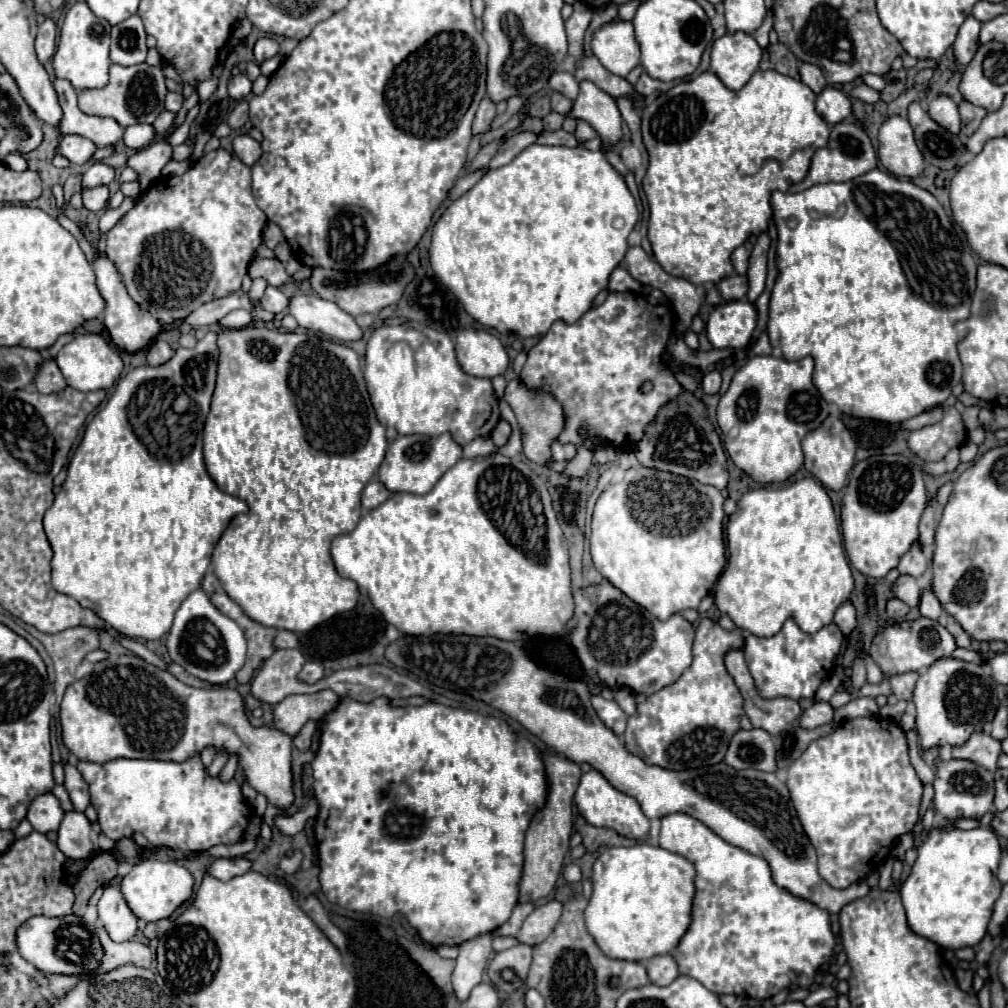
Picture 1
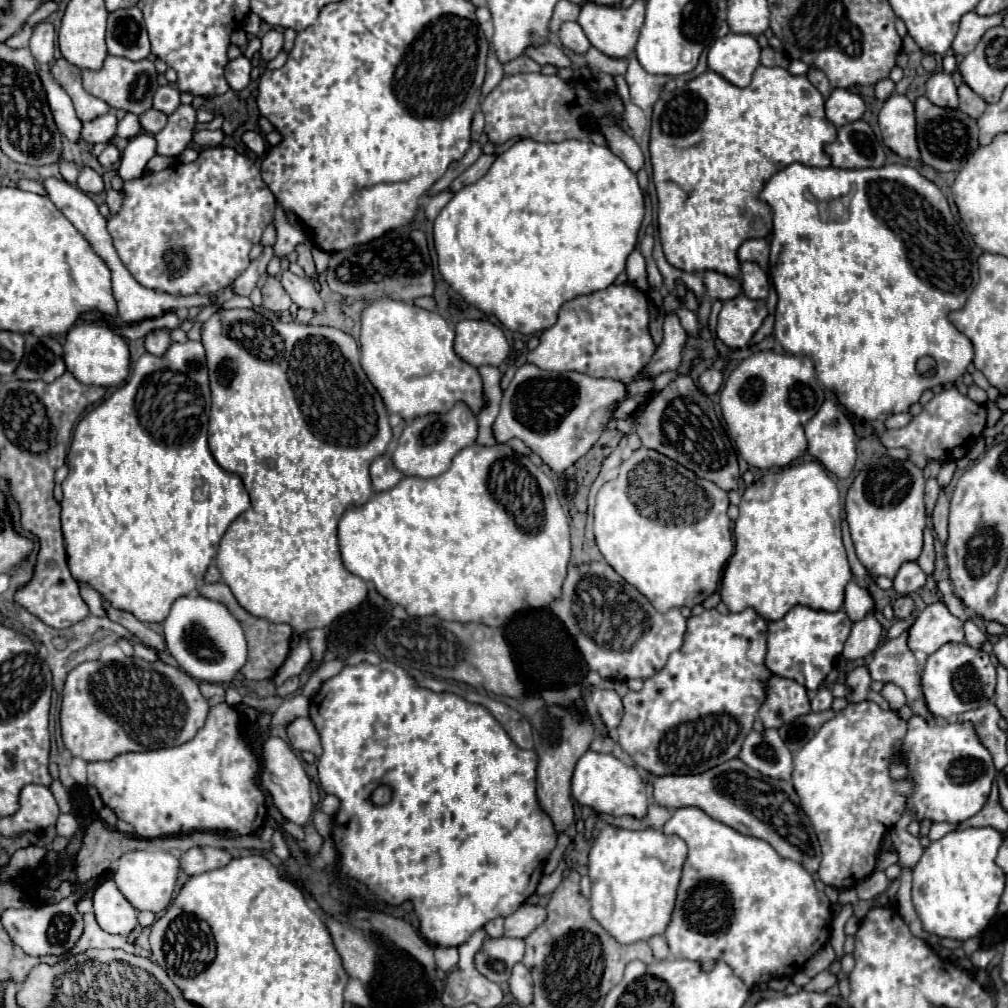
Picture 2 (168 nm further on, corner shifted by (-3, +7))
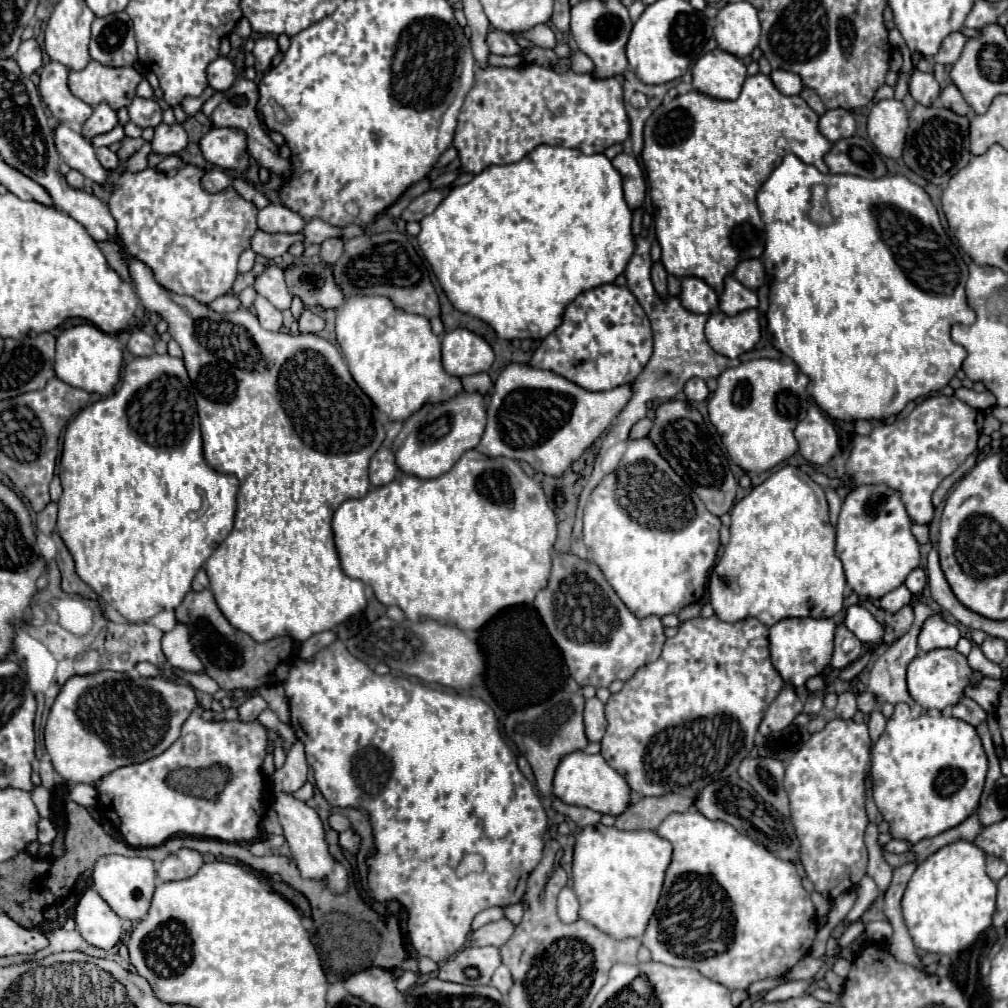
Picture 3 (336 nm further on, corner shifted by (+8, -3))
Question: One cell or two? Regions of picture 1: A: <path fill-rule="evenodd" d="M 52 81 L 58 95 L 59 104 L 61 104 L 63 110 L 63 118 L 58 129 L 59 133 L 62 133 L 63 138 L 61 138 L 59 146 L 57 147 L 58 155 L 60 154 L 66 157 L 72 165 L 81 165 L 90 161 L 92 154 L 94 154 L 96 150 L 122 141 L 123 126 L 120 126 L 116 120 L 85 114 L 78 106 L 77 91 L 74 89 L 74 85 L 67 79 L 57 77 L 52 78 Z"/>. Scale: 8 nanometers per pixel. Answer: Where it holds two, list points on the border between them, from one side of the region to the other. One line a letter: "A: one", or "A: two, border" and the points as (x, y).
A: two, border (63, 135), (68, 133), (84, 135), (99, 148)

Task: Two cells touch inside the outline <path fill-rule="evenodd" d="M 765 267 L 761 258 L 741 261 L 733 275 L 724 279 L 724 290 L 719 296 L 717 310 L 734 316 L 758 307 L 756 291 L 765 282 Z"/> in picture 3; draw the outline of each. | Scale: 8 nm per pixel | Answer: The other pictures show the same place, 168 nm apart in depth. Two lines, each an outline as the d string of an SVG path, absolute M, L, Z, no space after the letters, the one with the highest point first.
M761 258L741 261L733 273L734 279L753 292L758 291L761 285L763 285L765 275L765 267L761 263Z
M728 275L724 279L724 290L719 296L717 310L724 315L734 316L741 311L757 308L759 299L756 294L746 289L733 275Z

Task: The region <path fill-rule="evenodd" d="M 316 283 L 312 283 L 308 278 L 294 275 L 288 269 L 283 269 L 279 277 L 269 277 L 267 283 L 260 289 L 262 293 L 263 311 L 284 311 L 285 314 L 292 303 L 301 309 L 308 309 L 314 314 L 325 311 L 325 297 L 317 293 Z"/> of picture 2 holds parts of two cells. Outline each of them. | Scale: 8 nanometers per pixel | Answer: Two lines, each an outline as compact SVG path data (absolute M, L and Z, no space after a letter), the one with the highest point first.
M286 268L281 271L279 278L292 303L295 303L301 309L313 311L314 314L325 311L325 297L323 294L321 297L317 293L316 283L312 283L308 278L294 275Z
M269 277L267 283L263 285L263 288L260 289L262 293L262 307L263 311L284 311L285 314L288 313L288 310L291 307L292 301L285 292L283 285L279 277Z

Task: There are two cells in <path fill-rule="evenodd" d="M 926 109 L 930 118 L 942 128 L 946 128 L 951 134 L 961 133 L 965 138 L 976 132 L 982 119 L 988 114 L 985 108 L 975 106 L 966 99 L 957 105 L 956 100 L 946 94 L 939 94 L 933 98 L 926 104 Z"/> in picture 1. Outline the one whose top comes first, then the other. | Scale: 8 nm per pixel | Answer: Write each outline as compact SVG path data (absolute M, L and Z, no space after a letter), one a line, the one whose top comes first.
M939 94L926 104L930 118L949 130L951 134L961 133L961 119L956 100L946 94Z
M963 99L958 104L958 108L961 119L961 135L967 138L976 132L988 111L985 108L981 108L981 106L975 106L966 99Z

